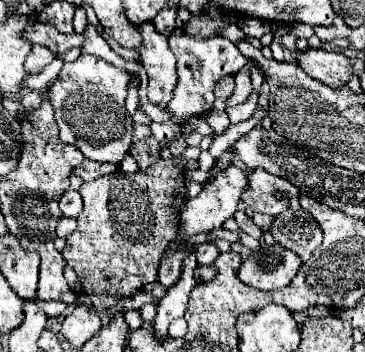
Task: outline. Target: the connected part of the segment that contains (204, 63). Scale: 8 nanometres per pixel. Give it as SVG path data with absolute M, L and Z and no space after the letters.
M171 35L169 47L177 57L177 87L173 93L171 103L167 105L167 111L171 111L175 117L171 121L185 123L191 117L203 117L213 107L213 89L217 81L225 75L235 75L247 63L247 59L239 53L236 45L223 37L211 37L211 39L195 39L189 35Z

